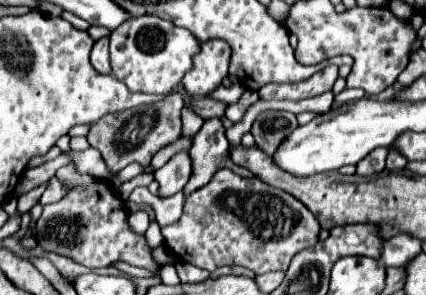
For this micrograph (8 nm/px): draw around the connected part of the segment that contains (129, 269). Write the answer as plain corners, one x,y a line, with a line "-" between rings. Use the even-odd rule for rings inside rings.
123,262
114,263
113,266
119,269
120,271
124,272
128,276
132,276
135,278
152,277
158,275
158,272
151,272
147,269
131,266

